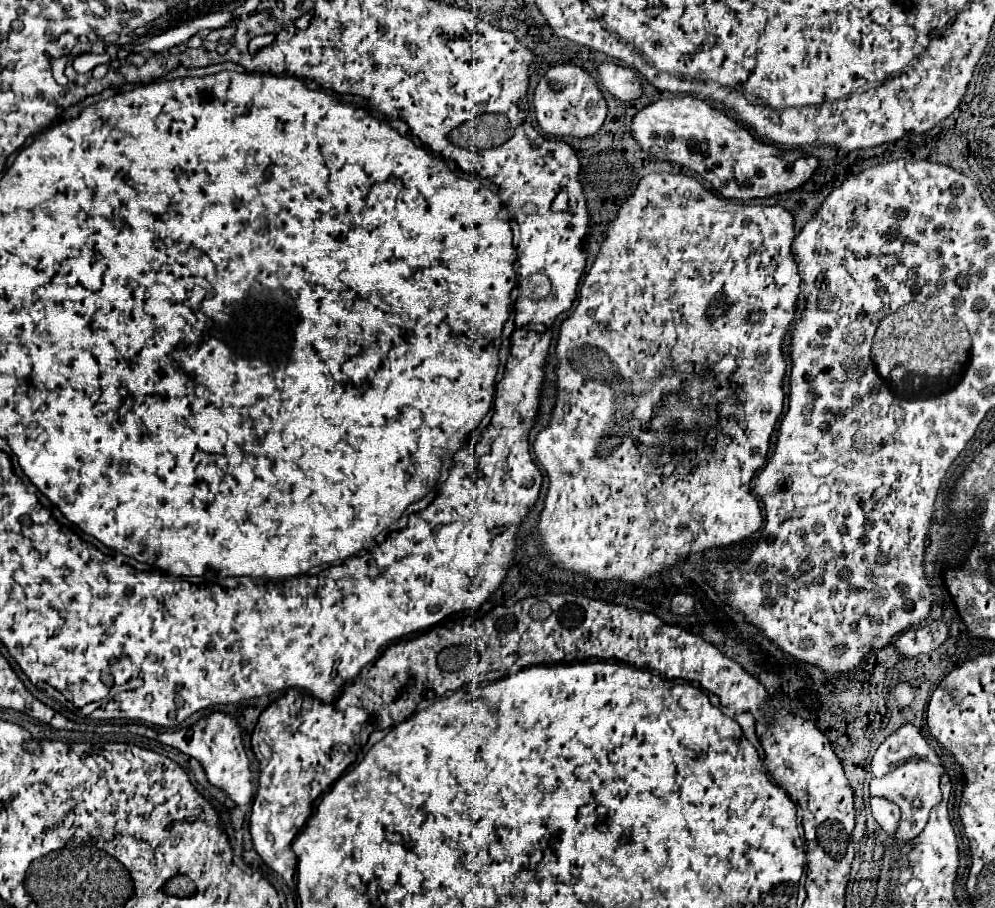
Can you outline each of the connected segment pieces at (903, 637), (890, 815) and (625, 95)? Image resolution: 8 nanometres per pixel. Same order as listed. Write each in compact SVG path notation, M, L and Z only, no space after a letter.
M945 619L925 621L919 627L903 631L895 641L895 651L907 659L919 653L929 653L947 639L947 633L949 625L945 623Z
M871 797L869 805L871 805L875 821L883 827L883 831L887 831L887 835L895 833L901 815L899 807L887 799L881 799L881 797Z
M599 63L597 75L601 85L615 97L623 101L631 101L641 95L641 81L635 71L629 67L621 67L617 63Z

